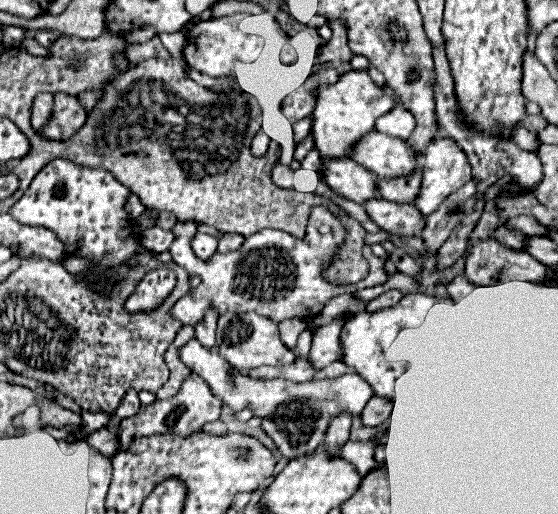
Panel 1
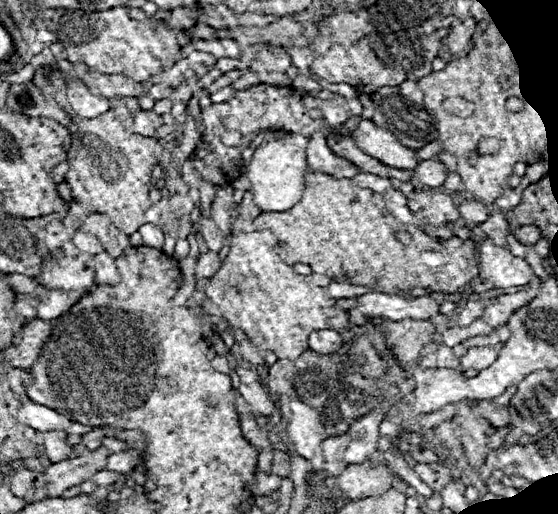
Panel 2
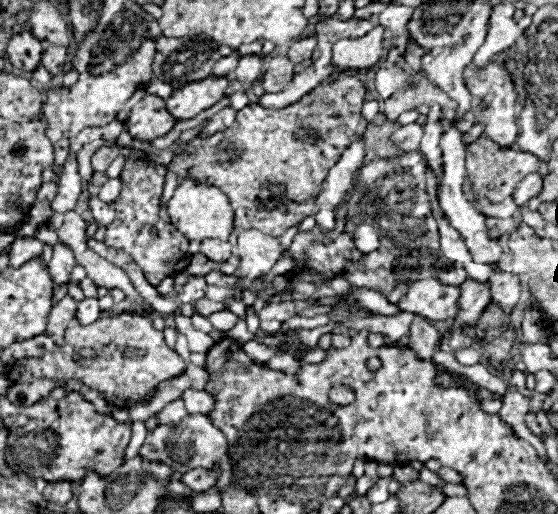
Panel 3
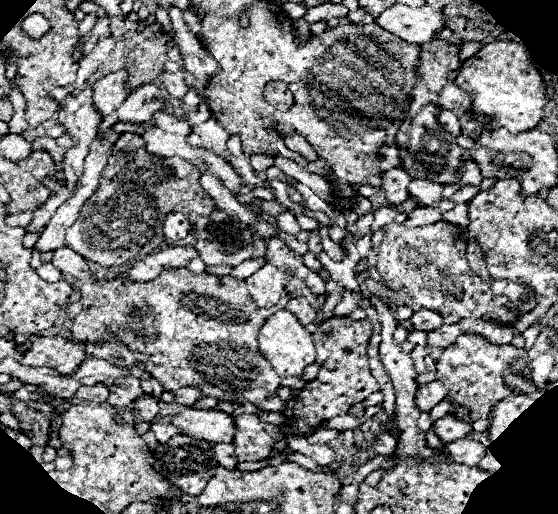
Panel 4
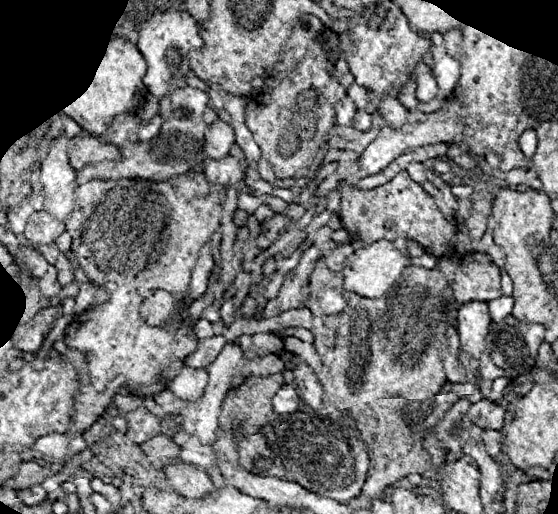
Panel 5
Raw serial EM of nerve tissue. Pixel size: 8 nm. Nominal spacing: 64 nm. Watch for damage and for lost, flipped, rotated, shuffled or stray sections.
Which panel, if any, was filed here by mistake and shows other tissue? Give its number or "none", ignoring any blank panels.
1

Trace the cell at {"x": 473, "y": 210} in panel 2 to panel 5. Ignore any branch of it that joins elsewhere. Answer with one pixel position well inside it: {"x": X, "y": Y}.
{"x": 492, "y": 439}

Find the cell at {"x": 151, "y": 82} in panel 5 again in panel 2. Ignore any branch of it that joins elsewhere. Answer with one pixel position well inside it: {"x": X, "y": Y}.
{"x": 4, "y": 244}

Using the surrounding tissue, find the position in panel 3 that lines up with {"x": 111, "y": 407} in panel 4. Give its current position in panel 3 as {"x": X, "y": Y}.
{"x": 278, "y": 54}

